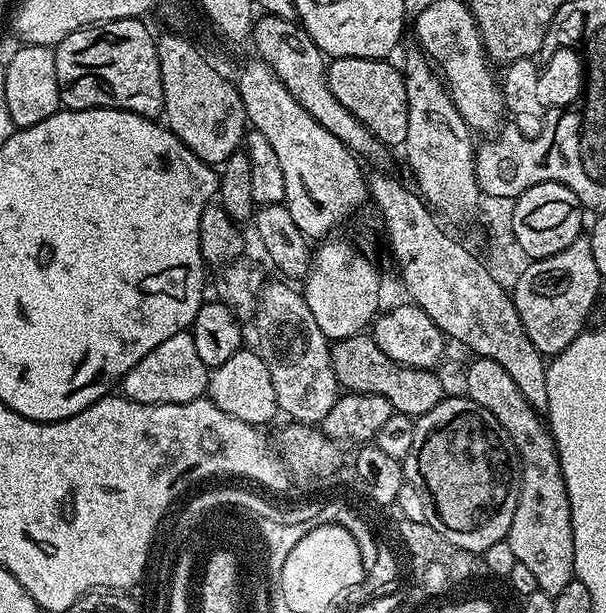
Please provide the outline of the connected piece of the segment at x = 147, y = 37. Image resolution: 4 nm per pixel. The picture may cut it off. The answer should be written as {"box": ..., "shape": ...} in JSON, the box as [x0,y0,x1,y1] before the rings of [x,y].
{"box":[55,18,164,120],"shape":[[[140,18],[116,19],[110,23],[97,23],[71,33],[55,48],[55,73],[59,81],[61,107],[67,111],[82,111],[106,107],[123,109],[136,115],[156,120],[164,112],[163,77],[159,73],[157,39]]]}

